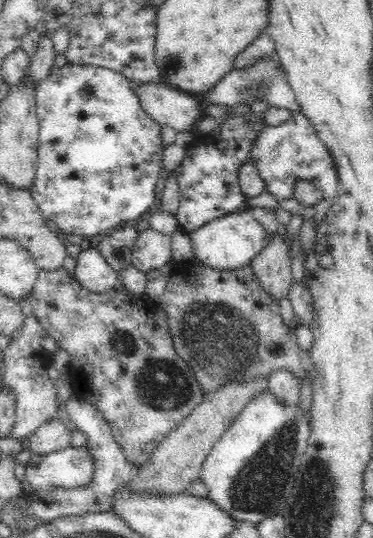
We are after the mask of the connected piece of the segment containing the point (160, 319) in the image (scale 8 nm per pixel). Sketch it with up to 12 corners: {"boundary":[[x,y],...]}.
{"boundary":[[39,270],[27,301],[136,467],[204,392],[146,294]]}

